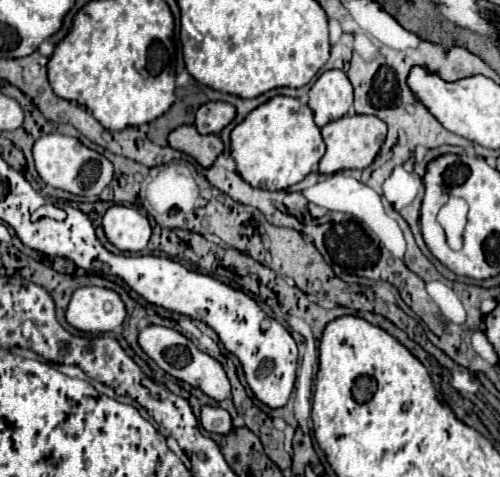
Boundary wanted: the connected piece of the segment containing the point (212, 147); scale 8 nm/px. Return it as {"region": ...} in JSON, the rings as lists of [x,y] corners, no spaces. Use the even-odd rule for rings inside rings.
{"region":[[[180,125],[168,135],[168,145],[194,157],[202,167],[210,167],[224,145],[218,135],[200,135],[194,125]]]}

